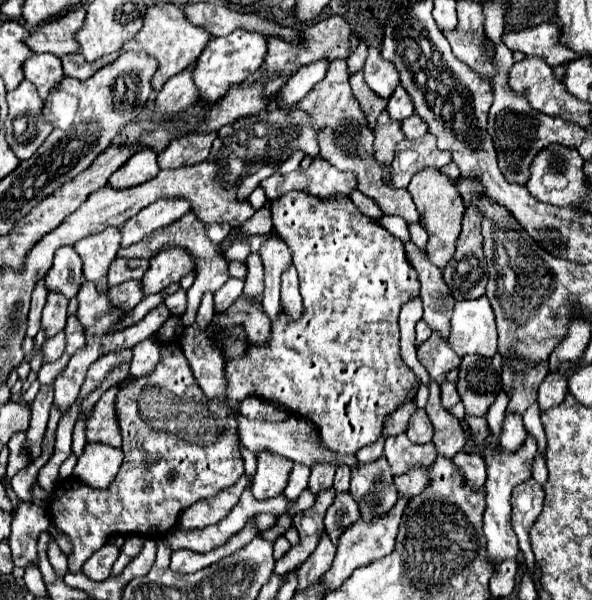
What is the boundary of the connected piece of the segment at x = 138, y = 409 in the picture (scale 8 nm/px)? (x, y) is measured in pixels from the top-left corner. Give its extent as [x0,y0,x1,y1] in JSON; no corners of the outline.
[48,335,244,572]

